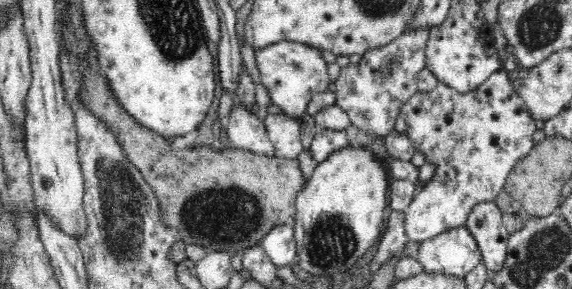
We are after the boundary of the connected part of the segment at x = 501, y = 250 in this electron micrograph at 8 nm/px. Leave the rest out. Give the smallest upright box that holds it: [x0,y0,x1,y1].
[465,201,510,271]

